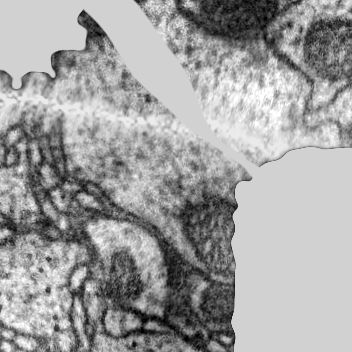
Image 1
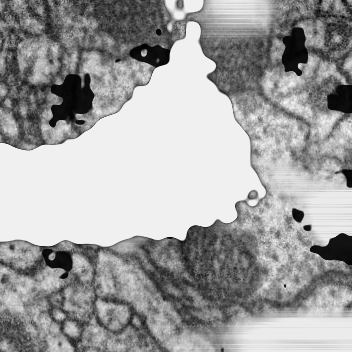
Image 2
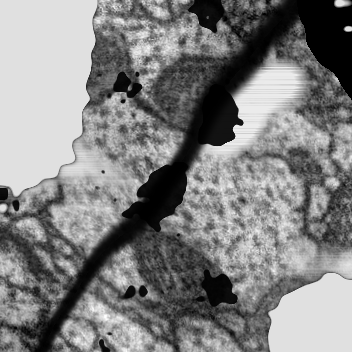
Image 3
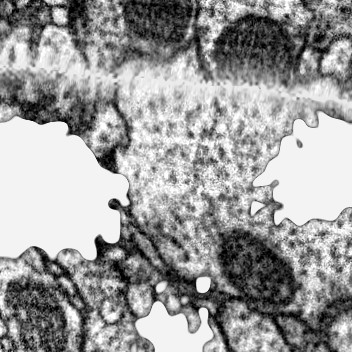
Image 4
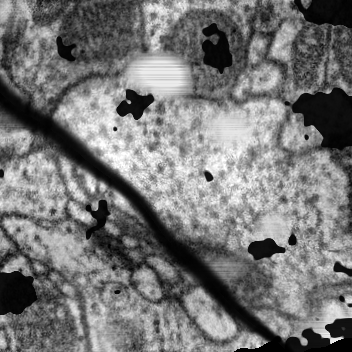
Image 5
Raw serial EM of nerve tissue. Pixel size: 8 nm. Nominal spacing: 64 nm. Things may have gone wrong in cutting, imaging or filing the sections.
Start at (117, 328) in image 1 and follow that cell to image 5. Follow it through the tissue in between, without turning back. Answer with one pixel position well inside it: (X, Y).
(146, 281)

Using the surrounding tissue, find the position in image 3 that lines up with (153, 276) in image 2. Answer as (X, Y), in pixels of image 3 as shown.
(110, 290)

